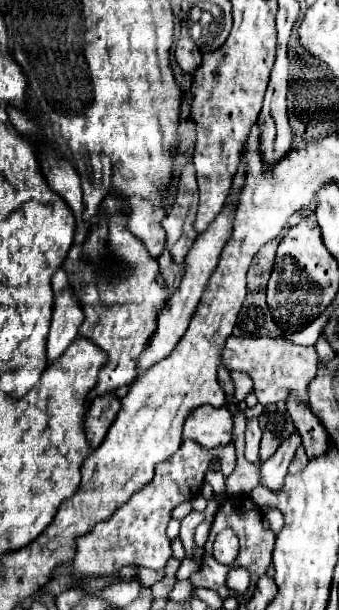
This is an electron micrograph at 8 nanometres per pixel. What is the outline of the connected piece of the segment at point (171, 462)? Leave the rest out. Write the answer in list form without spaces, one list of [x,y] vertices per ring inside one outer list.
[[[183,442],[179,446],[179,450],[169,458],[159,464],[157,464],[157,470],[155,470],[155,478],[151,484],[147,484],[145,488],[141,488],[139,492],[135,492],[127,504],[123,504],[109,520],[103,520],[99,522],[91,534],[87,534],[85,538],[77,538],[77,556],[73,560],[73,572],[75,576],[69,576],[69,572],[63,572],[61,576],[57,576],[53,582],[49,582],[47,586],[43,586],[41,590],[43,592],[51,592],[51,594],[59,594],[59,592],[65,592],[69,590],[69,584],[71,584],[71,578],[77,578],[77,576],[111,576],[115,574],[119,568],[123,566],[145,566],[145,568],[153,568],[153,570],[163,570],[167,560],[171,558],[171,546],[169,546],[169,538],[167,538],[167,524],[171,520],[171,510],[179,504],[179,502],[189,501],[195,496],[195,490],[203,484],[203,478],[205,478],[205,472],[207,472],[207,466],[209,462],[213,460],[213,456],[219,452],[217,458],[221,458],[221,464],[223,464],[223,476],[231,476],[233,470],[235,470],[235,446],[233,444],[227,444],[227,446],[219,446],[215,450],[209,450],[203,448],[203,446],[197,446],[197,442]]]

